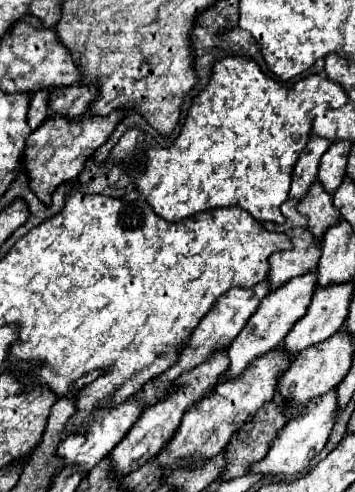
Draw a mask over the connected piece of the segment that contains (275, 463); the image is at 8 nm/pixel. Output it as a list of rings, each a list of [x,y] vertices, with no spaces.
[[[336,389],[332,393],[324,393],[324,397],[316,397],[316,401],[312,401],[312,405],[308,405],[308,409],[304,409],[304,413],[300,413],[300,417],[292,417],[292,421],[288,421],[278,433],[276,439],[272,441],[266,457],[258,463],[254,463],[250,467],[252,473],[262,473],[262,475],[296,475],[300,471],[304,471],[310,463],[312,457],[316,457],[322,447],[326,445],[332,427],[336,423],[338,417],[338,397],[336,397]]]

